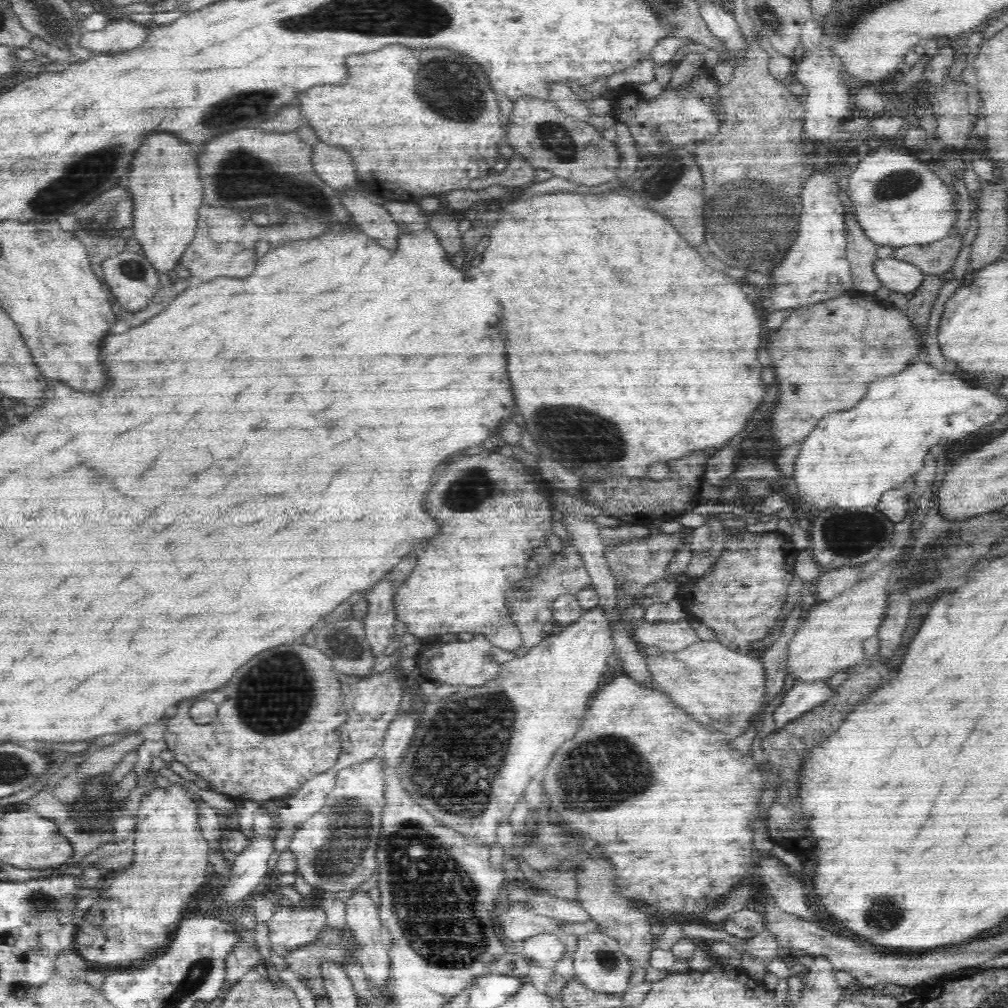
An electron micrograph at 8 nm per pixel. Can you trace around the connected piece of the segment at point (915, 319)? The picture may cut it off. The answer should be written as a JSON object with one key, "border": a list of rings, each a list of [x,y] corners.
{"border":[[[930,276],[923,279],[918,289],[908,296],[907,308],[904,312],[906,319],[916,335],[916,354],[925,354],[926,334],[928,334],[928,319],[932,305],[938,295],[938,289],[947,281],[939,276]]]}

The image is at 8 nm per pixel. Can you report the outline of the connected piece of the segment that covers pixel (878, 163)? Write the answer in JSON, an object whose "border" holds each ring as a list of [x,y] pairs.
{"border":[[[886,144],[874,150],[866,148],[861,150],[858,165],[849,176],[847,195],[852,202],[856,220],[868,238],[877,245],[900,247],[940,240],[948,234],[952,218],[956,217],[950,189],[942,184],[938,176],[928,171],[920,160],[912,157],[909,151],[903,148],[892,148]]]}

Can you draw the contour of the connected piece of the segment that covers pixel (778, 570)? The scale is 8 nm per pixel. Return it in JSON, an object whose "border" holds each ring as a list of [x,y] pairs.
{"border":[[[741,531],[739,534],[727,534],[724,550],[718,557],[714,567],[701,577],[687,576],[680,582],[674,598],[678,599],[688,617],[706,624],[716,634],[716,640],[741,653],[753,653],[750,648],[758,640],[762,640],[770,628],[775,625],[786,602],[786,590],[792,582],[795,556],[798,550],[791,541],[775,533],[758,534]]]}

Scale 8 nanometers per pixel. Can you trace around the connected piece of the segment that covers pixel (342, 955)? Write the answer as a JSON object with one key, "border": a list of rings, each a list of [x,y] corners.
{"border":[[[326,922],[310,942],[294,946],[292,950],[284,952],[281,957],[286,961],[287,969],[304,983],[304,986],[310,990],[314,998],[322,1000],[327,996],[324,978],[325,964],[334,963],[334,965],[338,965],[338,969],[342,969],[344,975],[346,975],[350,968],[360,967],[362,945],[359,944],[357,936],[353,934],[353,930],[347,922],[344,922],[341,926]]]}

